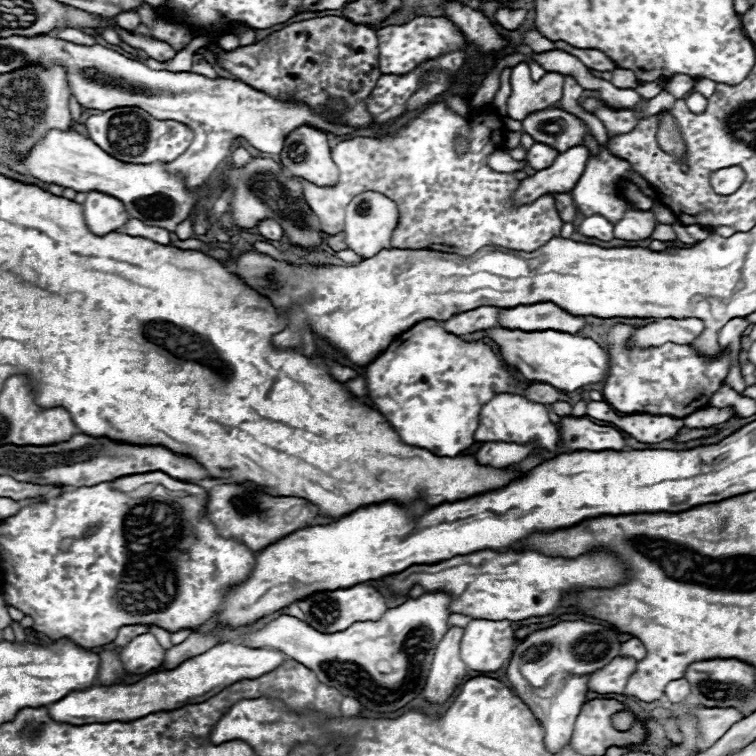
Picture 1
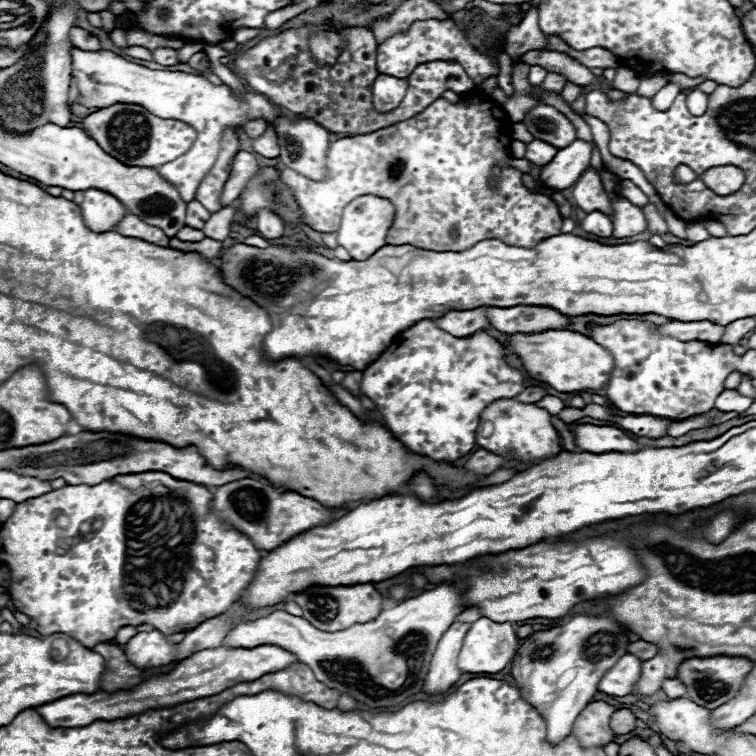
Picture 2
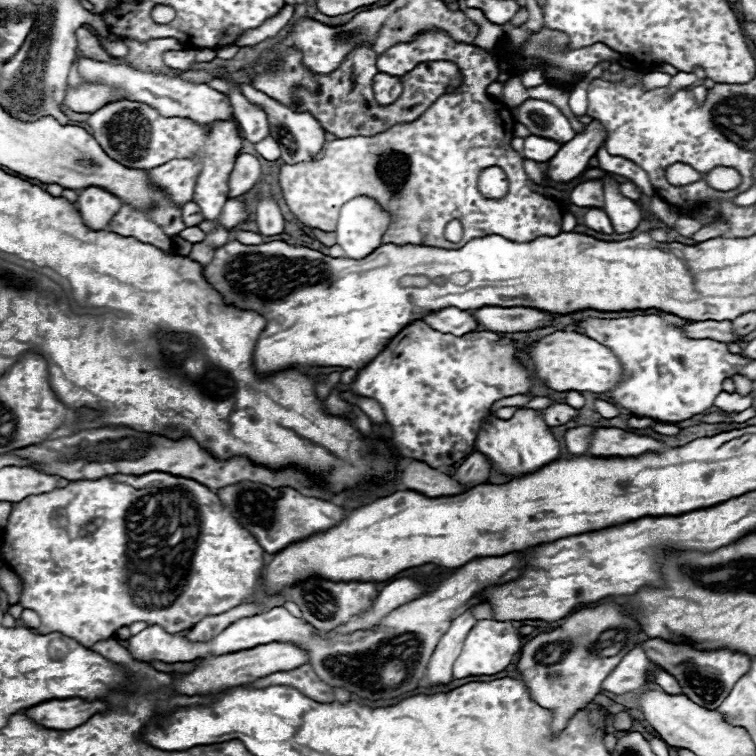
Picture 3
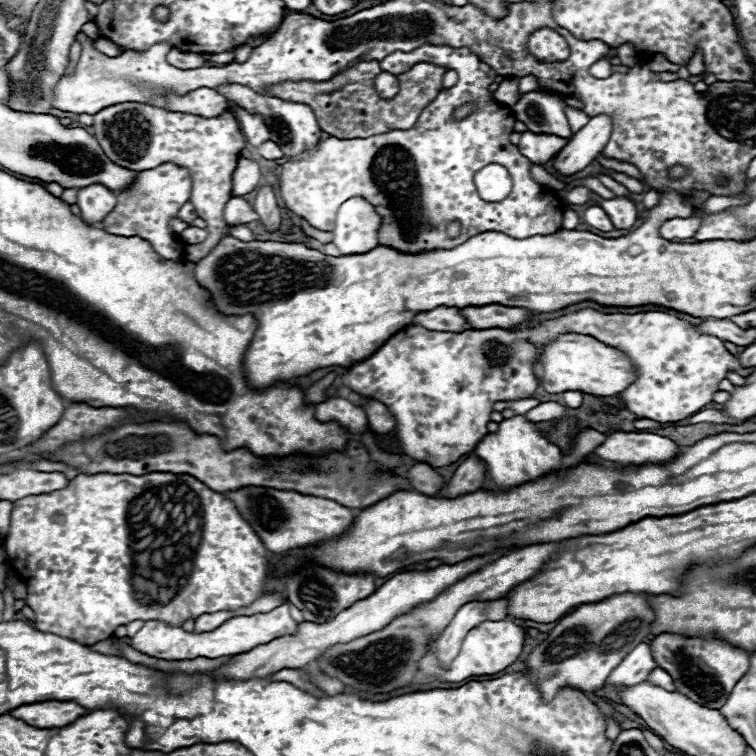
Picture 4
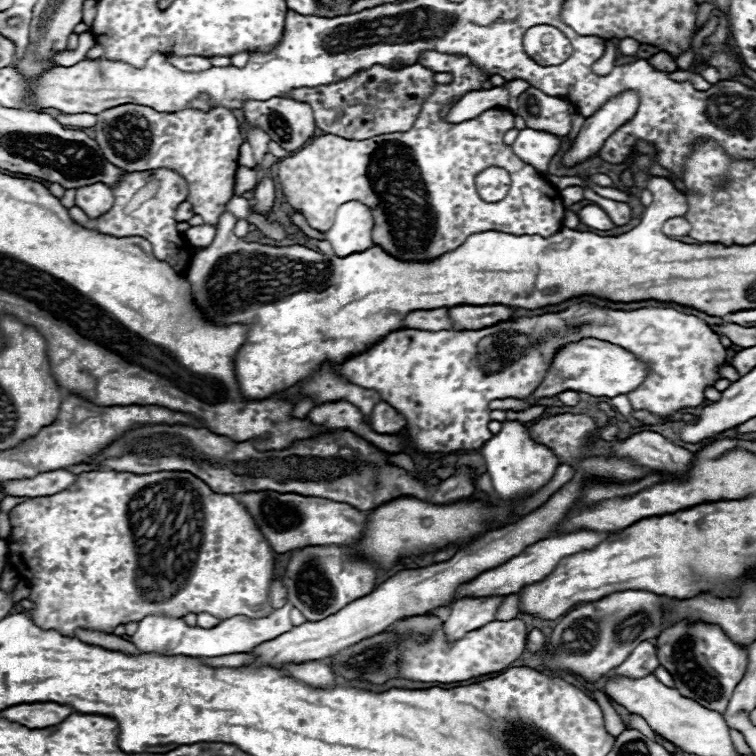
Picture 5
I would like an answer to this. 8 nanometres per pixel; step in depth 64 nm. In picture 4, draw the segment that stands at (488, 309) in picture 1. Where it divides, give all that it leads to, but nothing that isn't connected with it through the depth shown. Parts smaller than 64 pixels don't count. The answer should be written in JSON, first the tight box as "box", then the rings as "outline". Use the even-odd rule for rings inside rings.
{"box":[412,306,468,332],"outline":[[[446,306],[416,314],[412,324],[424,326],[426,330],[436,330],[436,332],[464,332],[468,328],[466,320],[458,314],[458,308],[446,308]]]}

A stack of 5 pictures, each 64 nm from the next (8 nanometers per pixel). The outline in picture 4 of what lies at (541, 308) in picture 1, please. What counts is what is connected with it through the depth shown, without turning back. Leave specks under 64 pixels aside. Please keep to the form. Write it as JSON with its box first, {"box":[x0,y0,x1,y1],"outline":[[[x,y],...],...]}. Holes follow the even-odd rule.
{"box":[460,304,530,330],"outline":[[[500,304],[468,306],[468,308],[460,308],[460,314],[468,318],[468,326],[474,330],[512,328],[530,318],[530,312],[524,308],[512,308],[512,306],[500,306]]]}

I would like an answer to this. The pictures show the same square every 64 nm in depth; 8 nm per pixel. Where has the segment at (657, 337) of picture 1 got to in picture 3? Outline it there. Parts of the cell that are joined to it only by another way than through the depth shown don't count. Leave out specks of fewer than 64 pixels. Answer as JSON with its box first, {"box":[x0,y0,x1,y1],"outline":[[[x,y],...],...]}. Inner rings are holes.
{"box":[682,320,748,342],"outline":[[[702,320],[692,322],[690,326],[682,328],[690,338],[712,338],[718,342],[748,342],[748,336],[736,340],[732,332],[732,322],[718,322],[718,320]]]}

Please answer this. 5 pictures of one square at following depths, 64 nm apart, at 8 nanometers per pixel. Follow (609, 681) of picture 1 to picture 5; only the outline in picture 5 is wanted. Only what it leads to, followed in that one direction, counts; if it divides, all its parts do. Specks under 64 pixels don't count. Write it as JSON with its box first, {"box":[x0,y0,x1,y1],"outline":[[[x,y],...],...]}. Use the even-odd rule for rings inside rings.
{"box":[614,640,660,678],"outline":[[[644,640],[632,650],[632,654],[618,668],[614,668],[614,674],[642,678],[646,674],[652,674],[658,666],[660,666],[660,660],[656,658],[656,646]]]}

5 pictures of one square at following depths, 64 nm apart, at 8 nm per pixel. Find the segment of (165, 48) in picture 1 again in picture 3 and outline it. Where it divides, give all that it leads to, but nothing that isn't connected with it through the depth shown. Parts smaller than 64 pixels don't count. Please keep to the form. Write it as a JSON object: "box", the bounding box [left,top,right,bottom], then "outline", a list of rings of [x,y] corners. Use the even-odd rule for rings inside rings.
{"box":[164,50,196,70],"outline":[[[170,50],[164,52],[164,64],[178,70],[188,70],[196,64],[196,50]]]}

